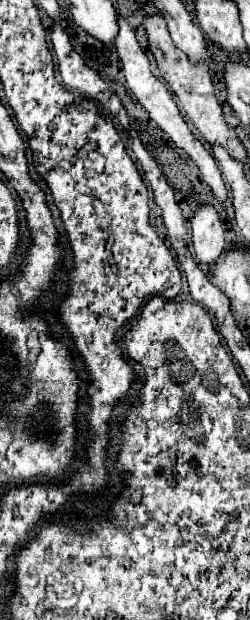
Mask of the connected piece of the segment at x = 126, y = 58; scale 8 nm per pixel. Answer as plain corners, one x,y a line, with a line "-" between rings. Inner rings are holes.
117,16
117,22
119,22
119,32
115,36
115,48
117,48
117,54
119,54
119,60
123,62
123,72
125,72
125,80
127,80
127,86
129,90
133,92
133,96
143,104
143,108
149,112
149,116
159,124
159,128
173,140
173,144
177,148
183,148
187,152
187,156
199,166
201,174
203,174
203,180
211,186
213,194
219,198
219,202
225,202
227,200
227,188
225,188
225,182
219,174
219,168
215,164
215,158
205,150
205,146
201,144
201,140
193,134
193,130
189,128
189,124
185,122
185,118
181,116
177,104
173,102
173,96
167,88
167,84
159,78
155,78
151,74
151,68
149,68
149,60
145,56
145,52
141,50
141,46
137,44
135,40
135,30
127,24
125,18

